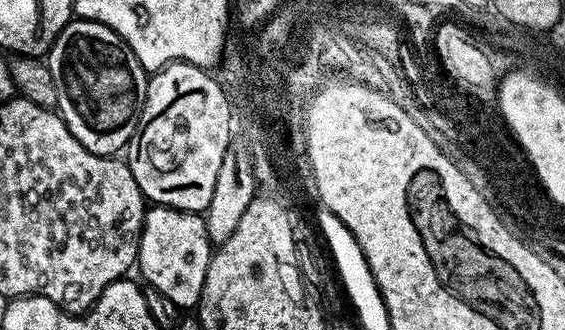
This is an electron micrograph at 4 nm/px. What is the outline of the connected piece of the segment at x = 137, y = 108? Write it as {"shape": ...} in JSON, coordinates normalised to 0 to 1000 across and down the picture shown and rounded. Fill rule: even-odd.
{"shape":[[[127,55],[113,76],[80,170],[87,221],[94,221],[97,324],[115,367],[122,403],[173,470],[202,473],[216,461],[237,424],[250,376],[246,348],[253,336],[253,300],[260,288],[262,218],[255,215],[235,148],[200,88],[163,58]]]}

